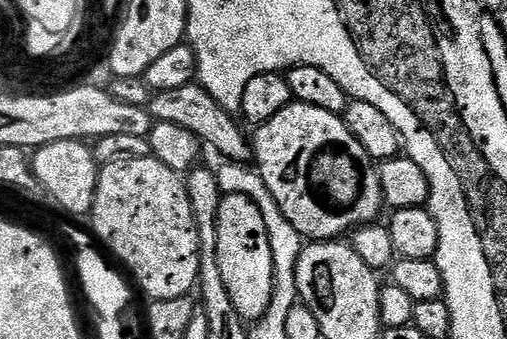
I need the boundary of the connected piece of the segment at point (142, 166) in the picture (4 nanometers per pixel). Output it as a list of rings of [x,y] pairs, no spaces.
[[[120,158],[116,162],[105,162],[99,167],[96,175],[96,195],[94,196],[94,204],[90,211],[90,219],[92,218],[91,232],[95,237],[101,237],[116,249],[116,253],[120,254],[132,269],[136,270],[137,277],[140,278],[144,285],[141,291],[152,300],[174,300],[183,294],[191,295],[197,289],[200,280],[200,233],[196,227],[194,220],[194,212],[190,208],[190,196],[188,195],[188,187],[185,179],[179,173],[170,168],[166,168],[166,164],[162,164],[157,158]]]

